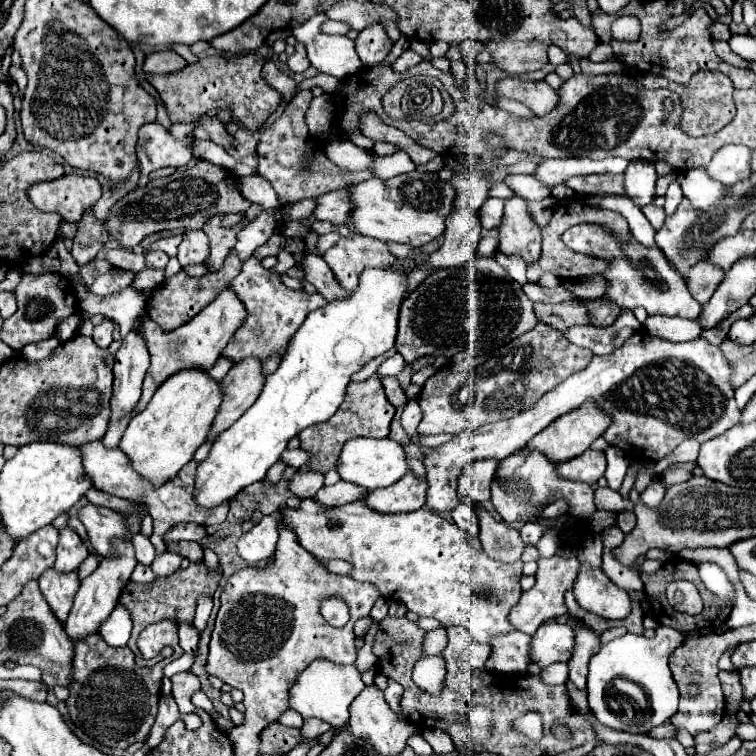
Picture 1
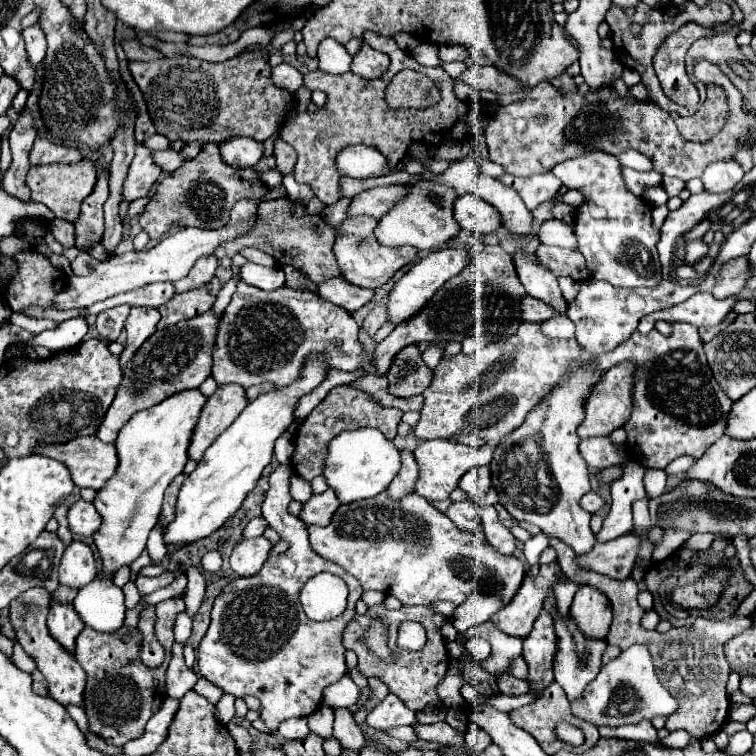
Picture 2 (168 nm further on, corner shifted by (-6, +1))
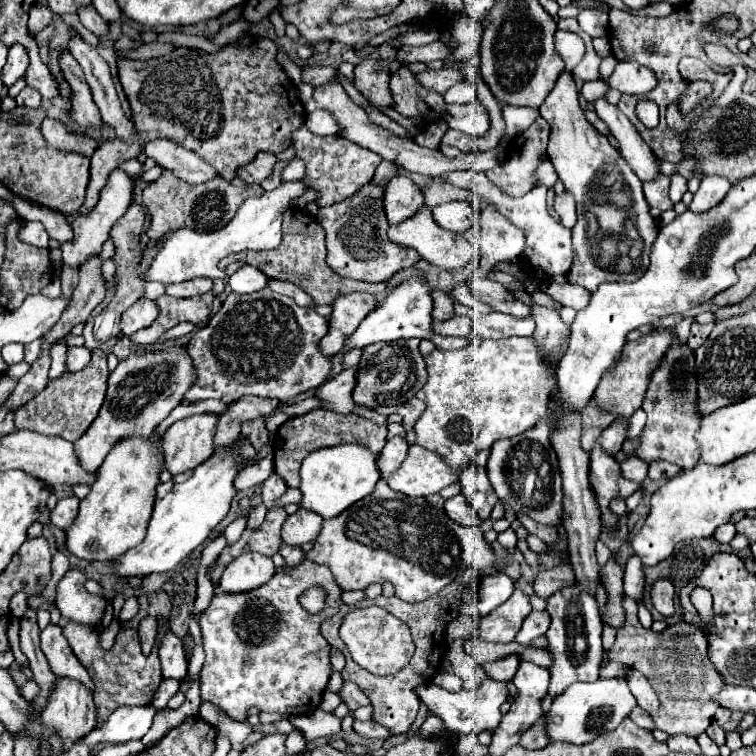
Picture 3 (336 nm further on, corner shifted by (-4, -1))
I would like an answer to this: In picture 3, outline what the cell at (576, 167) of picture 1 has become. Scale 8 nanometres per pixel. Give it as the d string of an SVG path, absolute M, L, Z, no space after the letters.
M472 170L452 171L445 173L443 176L452 185L468 189L474 196L478 196L480 200L492 204L502 216L506 216L516 228L520 228L526 236L526 246L518 258L518 264L524 268L524 272L530 278L536 278L538 282L552 278L556 274L566 274L572 266L572 240L570 240L570 230L560 226L546 208L546 190L544 186L536 186L532 188L524 198L504 198L504 194L500 194L498 186L492 186L492 182L488 182L484 172L473 172Z

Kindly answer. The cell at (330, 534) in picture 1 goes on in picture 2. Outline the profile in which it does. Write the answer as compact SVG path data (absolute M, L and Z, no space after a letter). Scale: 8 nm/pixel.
M382 492L380 496L374 496L370 500L342 504L328 526L310 526L310 544L322 558L340 564L348 574L352 574L364 590L380 590L408 606L428 606L436 600L448 600L454 606L460 606L474 590L482 594L496 594L500 596L502 606L506 606L514 598L526 576L524 564L516 556L502 556L494 548L490 548L484 532L460 530L446 514L438 512L420 494L410 494L396 502L390 500L386 492Z

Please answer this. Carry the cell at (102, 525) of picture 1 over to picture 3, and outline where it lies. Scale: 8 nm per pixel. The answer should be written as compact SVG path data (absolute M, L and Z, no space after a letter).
M76 496L58 500L56 508L50 510L50 522L52 522L54 526L66 530L66 528L74 522L74 518L76 518L76 514L78 514L78 502L80 502L80 500L78 500Z

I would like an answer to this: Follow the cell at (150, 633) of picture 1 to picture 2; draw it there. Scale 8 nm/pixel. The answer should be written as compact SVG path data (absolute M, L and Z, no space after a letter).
M172 598L156 604L156 614L158 614L156 638L164 646L165 659L155 669L146 668L142 664L140 656L138 656L142 636L140 636L140 632L136 628L124 626L122 630L118 630L114 634L102 634L102 632L96 632L92 628L84 628L80 632L80 636L76 638L76 660L84 668L84 672L88 676L88 682L86 682L86 688L84 688L84 712L88 716L88 730L98 734L100 738L104 738L108 744L124 746L126 742L130 742L134 738L140 738L144 734L146 722L160 710L160 706L164 702L164 694L166 694L166 690L164 690L164 686L166 686L166 671L172 658L171 650L175 642L173 634L174 622L176 616L184 610L185 604L183 599L180 598Z

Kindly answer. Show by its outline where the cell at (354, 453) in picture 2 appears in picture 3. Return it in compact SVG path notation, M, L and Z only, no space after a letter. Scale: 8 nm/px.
M340 444L334 448L322 448L308 454L302 460L300 468L302 500L298 506L316 512L322 518L334 518L354 502L368 496L378 480L380 472L376 468L376 456L372 456L372 452L368 452L366 446Z

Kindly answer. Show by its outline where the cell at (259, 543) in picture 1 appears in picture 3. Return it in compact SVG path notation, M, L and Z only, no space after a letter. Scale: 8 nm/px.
M242 554L234 562L230 562L220 578L220 592L238 594L260 588L274 576L276 568L270 558L262 554Z

